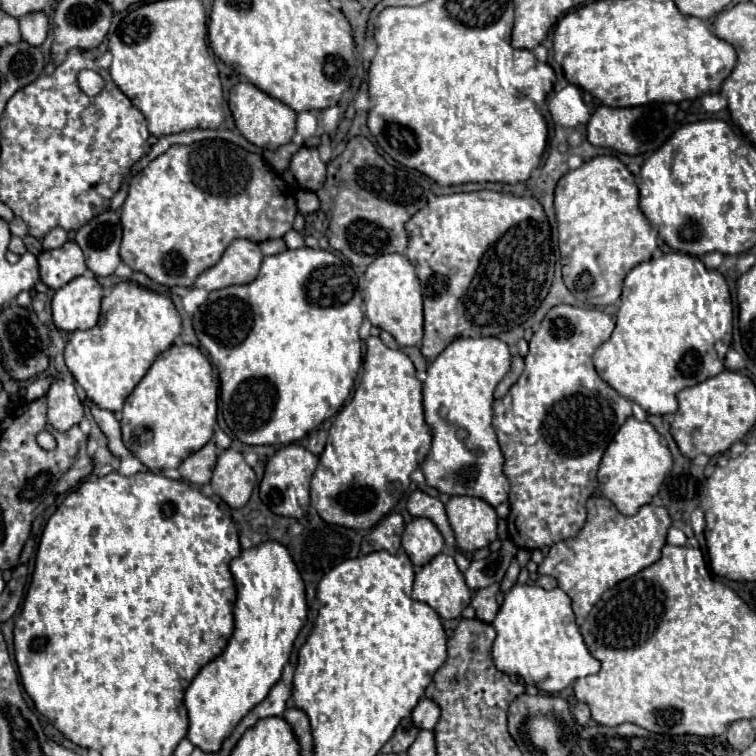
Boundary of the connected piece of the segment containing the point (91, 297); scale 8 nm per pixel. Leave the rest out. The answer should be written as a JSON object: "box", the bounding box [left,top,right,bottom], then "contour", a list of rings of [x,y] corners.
{"box":[52,274,104,332],"contour":[[[84,274],[58,288],[52,296],[52,316],[58,330],[76,332],[94,328],[104,292],[92,274]]]}

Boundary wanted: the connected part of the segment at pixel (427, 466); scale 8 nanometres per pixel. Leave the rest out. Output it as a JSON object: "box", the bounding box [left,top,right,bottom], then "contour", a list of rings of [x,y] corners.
{"box":[420,336,510,508],"contour":[[[495,336],[458,338],[428,364],[423,406],[434,438],[420,468],[428,486],[438,492],[482,498],[494,508],[508,498],[510,484],[502,470],[504,456],[492,428],[492,394],[510,370],[510,358],[508,344]]]}

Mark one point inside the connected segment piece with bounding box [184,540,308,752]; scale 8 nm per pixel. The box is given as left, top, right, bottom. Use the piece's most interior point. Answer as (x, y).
(271, 608)

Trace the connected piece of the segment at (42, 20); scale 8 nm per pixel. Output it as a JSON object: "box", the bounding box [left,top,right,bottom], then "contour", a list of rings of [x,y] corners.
{"box":[18,12,48,46],"contour":[[[44,12],[26,14],[18,22],[20,22],[22,40],[28,42],[30,46],[40,46],[46,40],[46,34],[48,34],[48,18],[44,16]]]}

